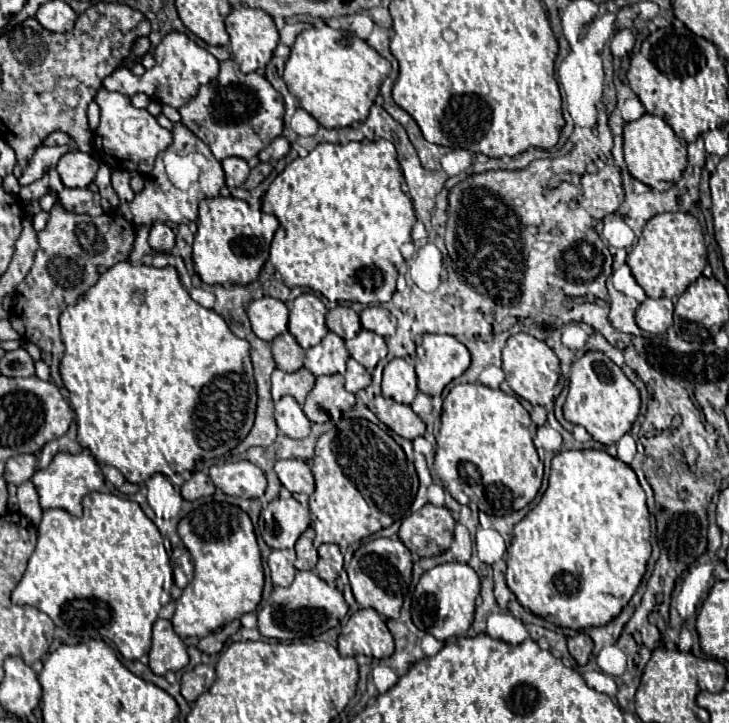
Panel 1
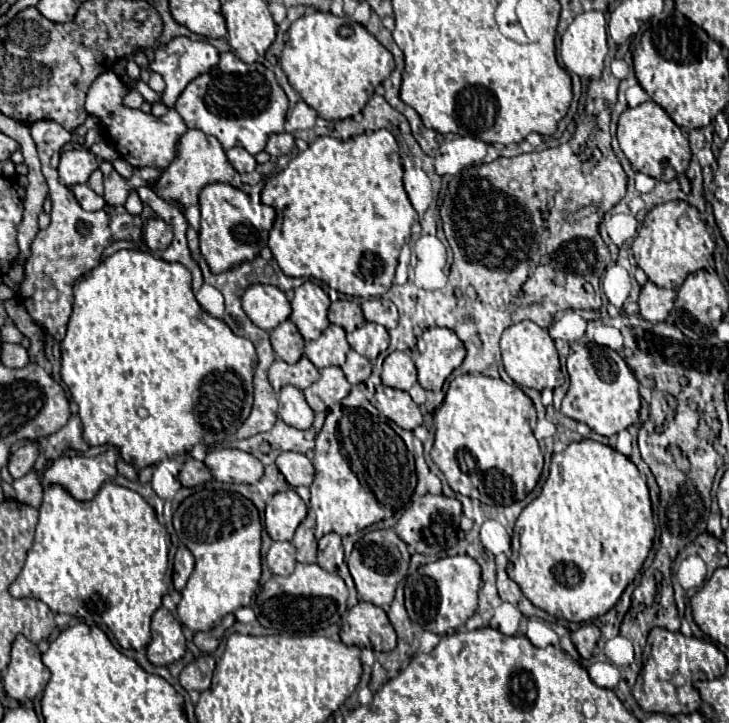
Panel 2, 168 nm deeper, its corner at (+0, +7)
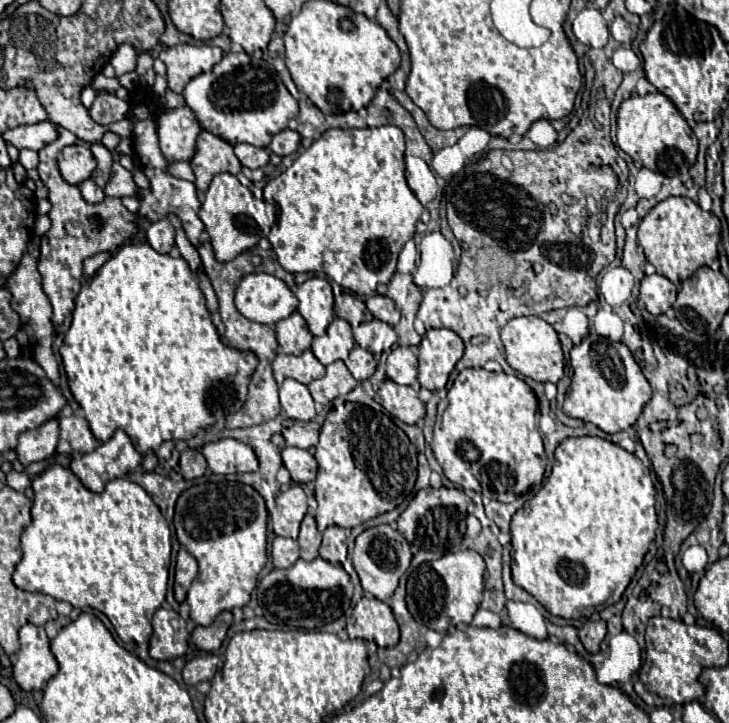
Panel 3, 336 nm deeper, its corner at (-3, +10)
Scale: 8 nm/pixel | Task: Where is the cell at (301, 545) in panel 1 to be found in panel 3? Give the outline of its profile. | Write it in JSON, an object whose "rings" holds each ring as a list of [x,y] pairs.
{"rings":[[[307,514],[301,522],[301,532],[299,532],[299,546],[301,546],[301,558],[303,560],[313,560],[319,556],[319,546],[321,546],[321,534],[317,530],[315,518]]]}

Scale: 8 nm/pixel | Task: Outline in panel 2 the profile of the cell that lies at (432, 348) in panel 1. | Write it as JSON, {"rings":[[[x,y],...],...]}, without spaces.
{"rings":[[[430,327],[417,339],[417,380],[428,391],[440,391],[446,377],[464,361],[464,343],[446,327]]]}

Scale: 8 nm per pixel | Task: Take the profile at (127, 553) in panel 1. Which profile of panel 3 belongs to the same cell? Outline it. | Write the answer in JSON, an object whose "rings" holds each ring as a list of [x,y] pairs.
{"rings":[[[51,464],[47,470],[37,474],[31,488],[35,492],[31,508],[33,520],[21,536],[23,558],[13,574],[15,586],[25,592],[47,594],[81,610],[95,608],[111,620],[117,636],[123,642],[149,642],[153,634],[151,618],[165,602],[171,556],[171,530],[151,496],[139,484],[125,478],[107,482],[101,494],[89,492],[69,468],[59,464]]]}

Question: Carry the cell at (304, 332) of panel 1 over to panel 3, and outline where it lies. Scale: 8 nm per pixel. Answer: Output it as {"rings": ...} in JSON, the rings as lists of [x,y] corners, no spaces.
{"rings":[[[313,276],[305,280],[297,290],[299,314],[307,320],[313,336],[323,336],[333,320],[333,292],[325,278]]]}

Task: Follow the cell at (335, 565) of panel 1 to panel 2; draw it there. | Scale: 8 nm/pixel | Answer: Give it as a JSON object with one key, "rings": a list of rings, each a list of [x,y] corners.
{"rings":[[[337,533],[325,535],[318,542],[317,563],[329,572],[336,571],[344,563],[344,549]]]}

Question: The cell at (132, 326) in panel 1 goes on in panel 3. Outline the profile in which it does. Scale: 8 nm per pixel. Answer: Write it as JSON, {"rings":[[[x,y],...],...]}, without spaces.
{"rings":[[[149,244],[119,248],[95,276],[81,284],[61,358],[71,394],[85,410],[93,436],[105,442],[121,428],[141,456],[157,452],[161,442],[193,438],[199,430],[231,416],[231,406],[233,414],[241,410],[257,368],[255,352],[231,348],[221,340],[189,264],[181,256],[159,254]]]}

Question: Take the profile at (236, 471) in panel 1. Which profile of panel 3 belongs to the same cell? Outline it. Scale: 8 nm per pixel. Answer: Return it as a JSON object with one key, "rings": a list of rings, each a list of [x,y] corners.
{"rings":[[[233,438],[215,440],[203,446],[203,456],[207,458],[209,468],[215,474],[237,474],[237,472],[255,472],[257,456],[253,448],[241,444]]]}

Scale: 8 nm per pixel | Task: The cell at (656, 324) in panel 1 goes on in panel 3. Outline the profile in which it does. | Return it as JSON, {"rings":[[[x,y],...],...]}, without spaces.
{"rings":[[[659,274],[645,276],[641,282],[639,298],[643,300],[645,308],[653,316],[659,316],[673,306],[675,298],[677,298],[677,288],[665,276],[659,276]]]}

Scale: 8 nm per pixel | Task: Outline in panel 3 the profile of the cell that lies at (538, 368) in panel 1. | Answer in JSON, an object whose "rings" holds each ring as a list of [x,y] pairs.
{"rings":[[[527,316],[527,318],[513,318],[505,324],[501,330],[501,340],[505,344],[507,352],[507,362],[513,370],[519,374],[533,378],[537,382],[553,382],[557,384],[563,378],[563,368],[565,368],[565,358],[561,352],[561,344],[557,338],[557,332],[553,330],[551,324],[537,316]]]}

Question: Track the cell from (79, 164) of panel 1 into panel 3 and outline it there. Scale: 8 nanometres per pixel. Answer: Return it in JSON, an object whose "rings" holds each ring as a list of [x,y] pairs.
{"rings":[[[81,144],[63,148],[61,154],[57,156],[57,164],[63,180],[67,180],[69,184],[81,184],[97,168],[97,160],[91,154],[89,146],[81,146]]]}

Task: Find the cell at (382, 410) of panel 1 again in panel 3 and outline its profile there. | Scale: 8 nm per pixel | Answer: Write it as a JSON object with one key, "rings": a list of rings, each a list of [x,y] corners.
{"rings":[[[385,380],[377,390],[379,404],[405,424],[417,424],[425,416],[425,404],[419,400],[411,386],[399,386],[393,380]]]}

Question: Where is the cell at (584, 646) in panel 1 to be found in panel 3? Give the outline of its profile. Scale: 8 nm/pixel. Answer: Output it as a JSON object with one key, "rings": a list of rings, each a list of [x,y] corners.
{"rings":[[[587,620],[583,624],[583,628],[579,630],[579,640],[583,642],[587,652],[597,654],[599,652],[599,644],[603,642],[605,634],[607,634],[607,626],[605,626],[603,620]]]}

